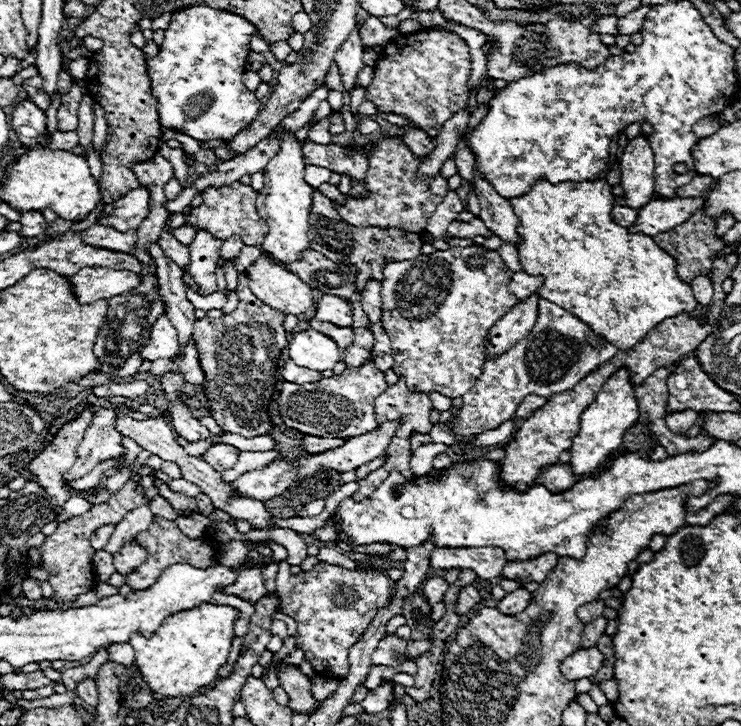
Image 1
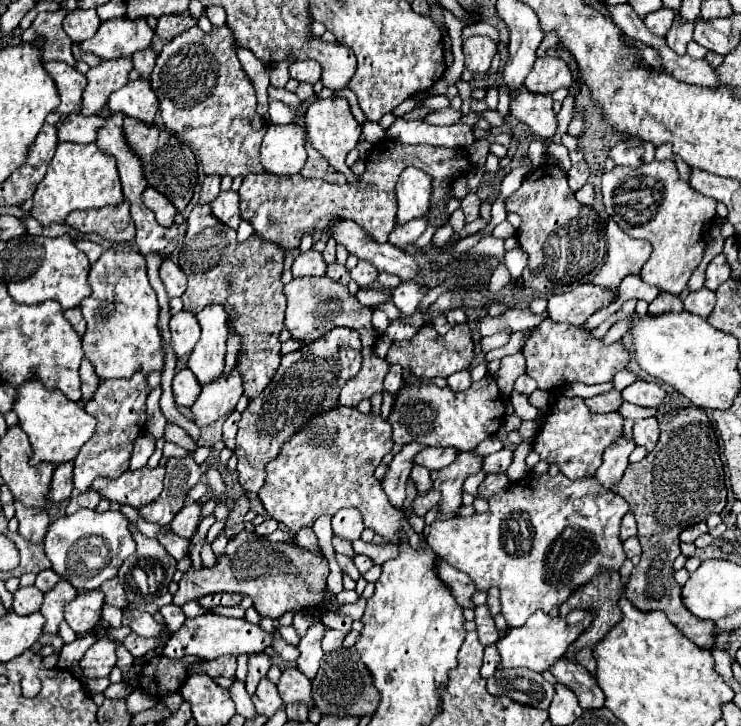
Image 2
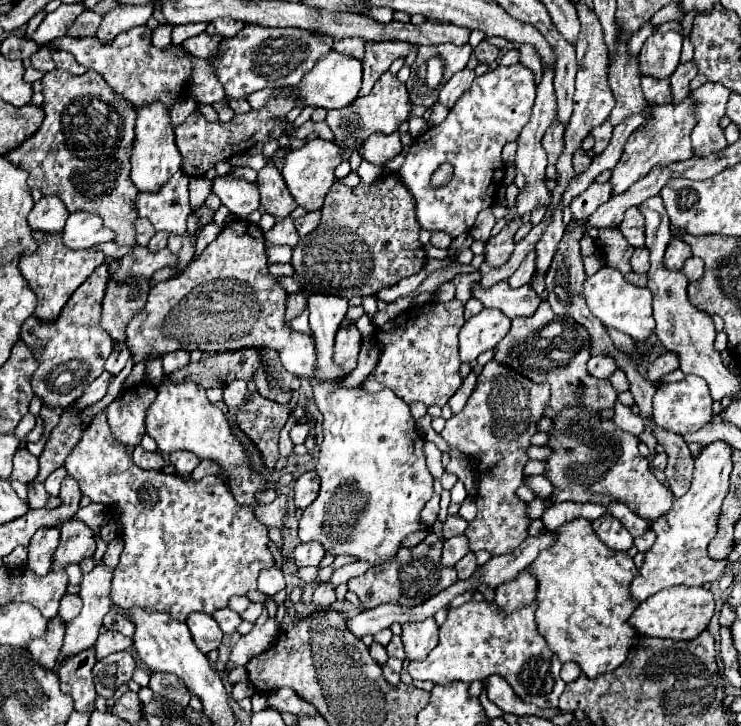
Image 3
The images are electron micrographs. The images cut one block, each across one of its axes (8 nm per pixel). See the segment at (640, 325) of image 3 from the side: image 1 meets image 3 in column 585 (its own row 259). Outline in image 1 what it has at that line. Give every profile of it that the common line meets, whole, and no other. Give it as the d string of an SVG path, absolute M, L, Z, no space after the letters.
M280 130L280 150L264 168L264 188L258 192L256 210L270 224L270 232L262 244L264 252L274 254L280 260L298 260L298 256L308 248L308 214L312 206L314 188L304 182L304 154L302 144L294 134Z

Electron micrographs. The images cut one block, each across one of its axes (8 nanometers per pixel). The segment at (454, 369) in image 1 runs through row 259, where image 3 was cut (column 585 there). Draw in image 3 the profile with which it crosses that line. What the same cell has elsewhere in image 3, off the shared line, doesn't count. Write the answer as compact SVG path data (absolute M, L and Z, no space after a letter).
M600 414L594 416L566 416L554 418L556 428L550 430L550 448L554 454L548 458L544 476L550 478L554 492L552 502L594 502L608 504L612 500L626 502L626 506L638 516L654 522L658 516L670 512L674 504L674 494L662 482L656 480L648 466L648 460L638 452L638 438L616 428L612 420L602 420Z

